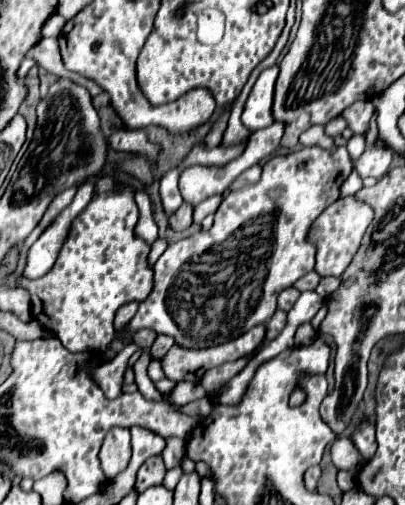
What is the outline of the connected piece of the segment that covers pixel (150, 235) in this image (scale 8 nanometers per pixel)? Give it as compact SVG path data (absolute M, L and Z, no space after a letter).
M137 190L135 194L135 200L139 204L140 219L136 225L135 233L145 238L147 244L153 244L157 240L157 224L153 218L153 212L151 212L151 202L149 202L149 196L143 194L141 190Z

